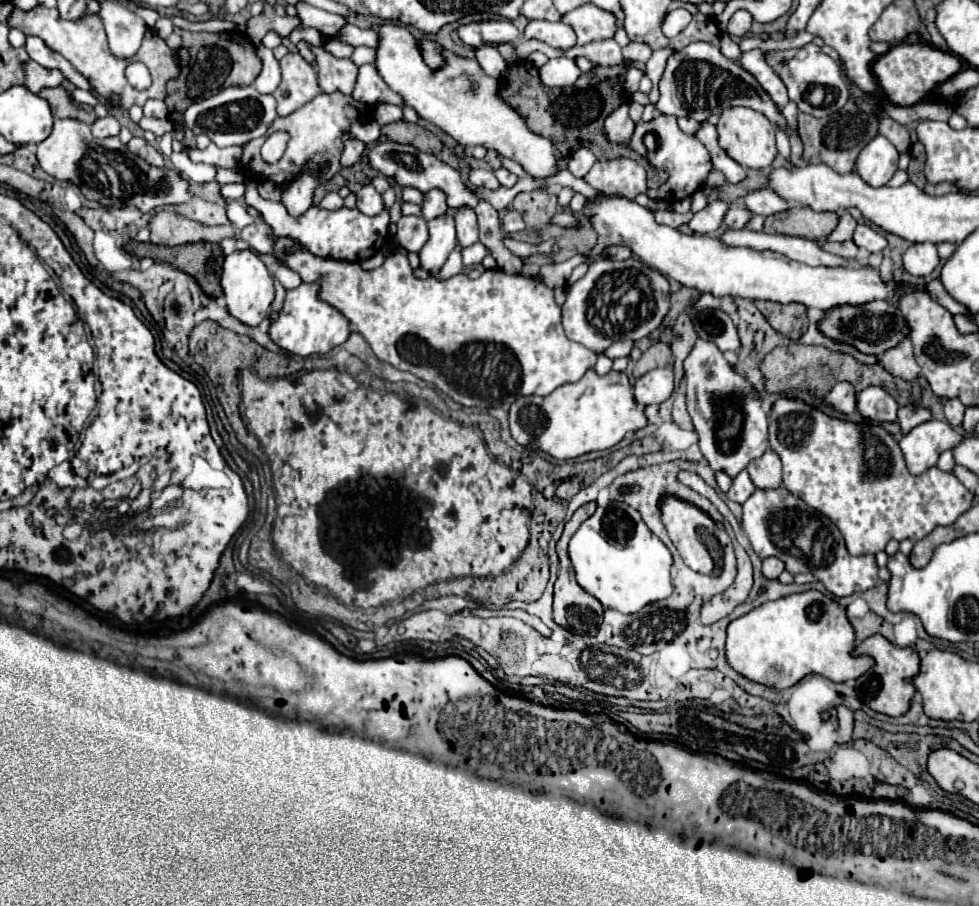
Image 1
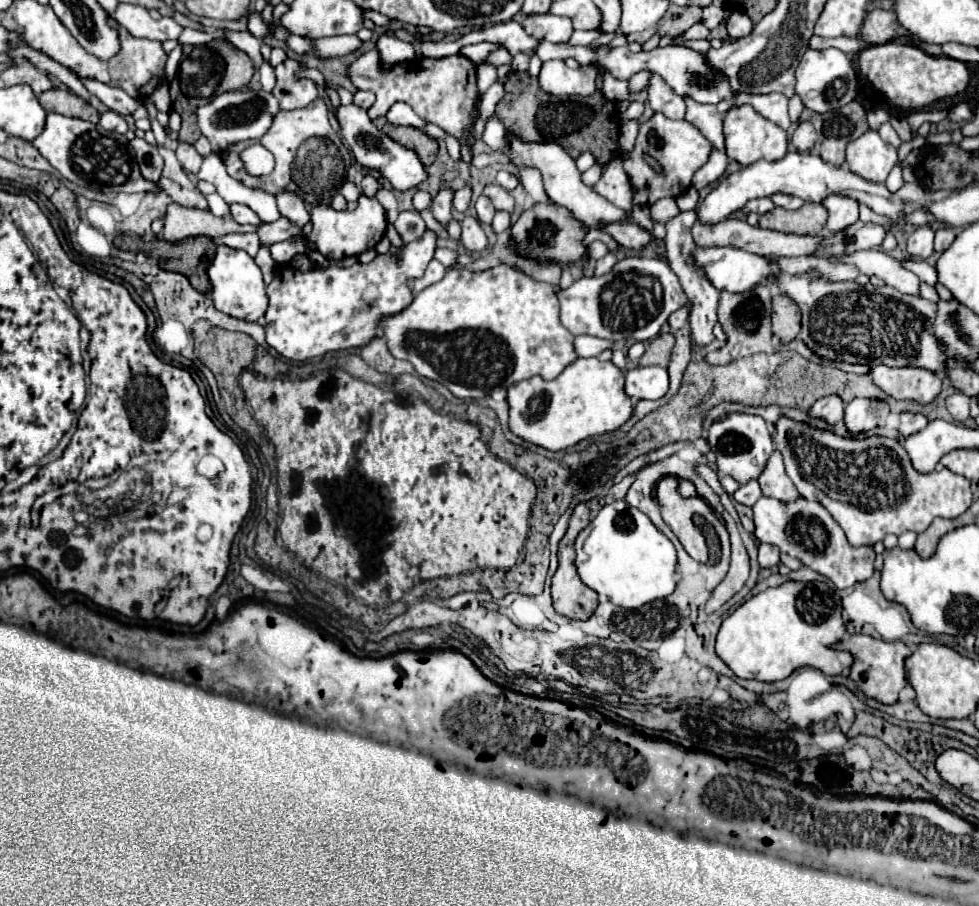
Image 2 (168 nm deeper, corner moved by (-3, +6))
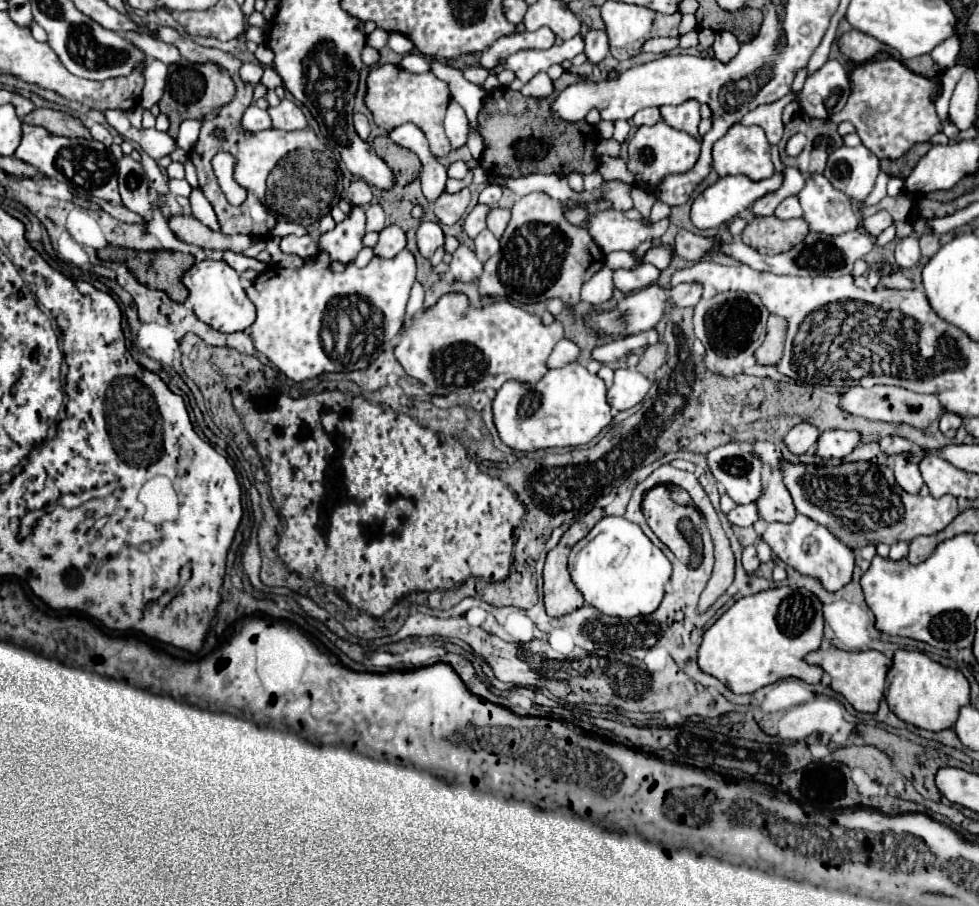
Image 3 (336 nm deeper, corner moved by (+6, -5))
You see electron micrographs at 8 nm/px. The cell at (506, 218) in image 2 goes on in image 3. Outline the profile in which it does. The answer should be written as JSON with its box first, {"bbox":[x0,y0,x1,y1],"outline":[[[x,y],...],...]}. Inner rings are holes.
{"bbox":[474,229,500,263],"outline":[[[484,229],[484,231],[474,239],[474,253],[476,253],[476,257],[478,257],[482,263],[488,261],[498,249],[500,249],[498,239],[494,239],[494,235],[490,235],[488,229]]]}

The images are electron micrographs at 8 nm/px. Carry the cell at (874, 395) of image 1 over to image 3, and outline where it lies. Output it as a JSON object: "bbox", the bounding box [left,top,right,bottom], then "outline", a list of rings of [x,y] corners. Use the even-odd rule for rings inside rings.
{"bbox":[816,431,858,459],"outline":[[[824,431],[816,441],[816,455],[822,459],[844,459],[856,445],[858,435],[854,431]]]}

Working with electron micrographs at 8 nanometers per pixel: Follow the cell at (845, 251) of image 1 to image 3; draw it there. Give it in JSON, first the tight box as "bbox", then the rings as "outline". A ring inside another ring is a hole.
{"bbox":[674,231,714,261],"outline":[[[678,231],[674,251],[678,257],[688,261],[698,261],[702,255],[710,251],[710,243],[714,243],[712,237],[702,237],[690,231]]]}

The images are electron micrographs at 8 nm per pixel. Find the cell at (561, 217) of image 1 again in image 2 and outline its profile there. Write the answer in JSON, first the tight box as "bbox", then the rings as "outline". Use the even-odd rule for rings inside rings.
{"bbox":[599,222,651,250],"outline":[[[601,222],[599,230],[607,232],[609,236],[613,236],[621,246],[633,248],[633,250],[641,250],[651,240],[645,230],[641,230],[639,226],[629,224],[629,222],[615,222],[615,224],[603,224]]]}

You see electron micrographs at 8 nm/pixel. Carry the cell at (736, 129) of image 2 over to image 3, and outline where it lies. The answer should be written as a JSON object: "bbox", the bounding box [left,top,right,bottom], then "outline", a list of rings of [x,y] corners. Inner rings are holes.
{"bbox":[712,123,774,181],"outline":[[[736,123],[734,127],[730,127],[730,131],[718,139],[712,147],[712,169],[720,175],[728,175],[728,173],[740,173],[746,175],[752,181],[762,181],[774,175],[774,165],[770,159],[770,143],[764,135],[764,131],[760,127],[746,127]]]}

